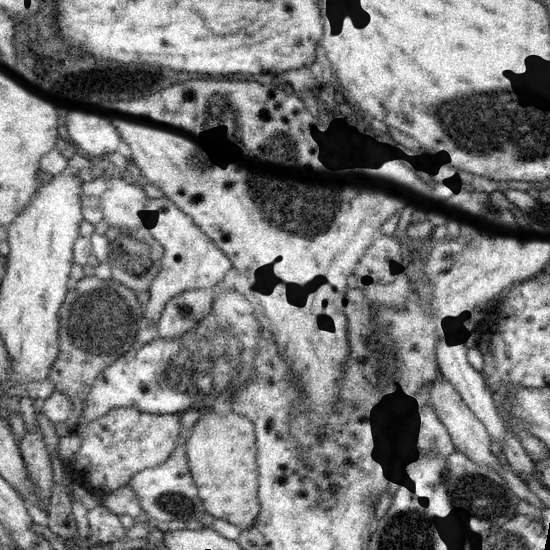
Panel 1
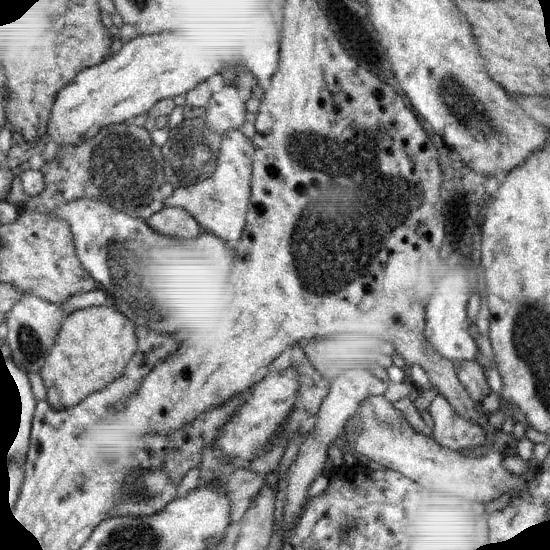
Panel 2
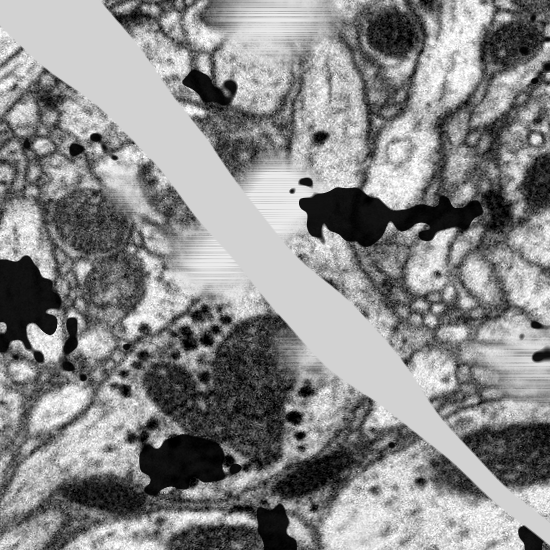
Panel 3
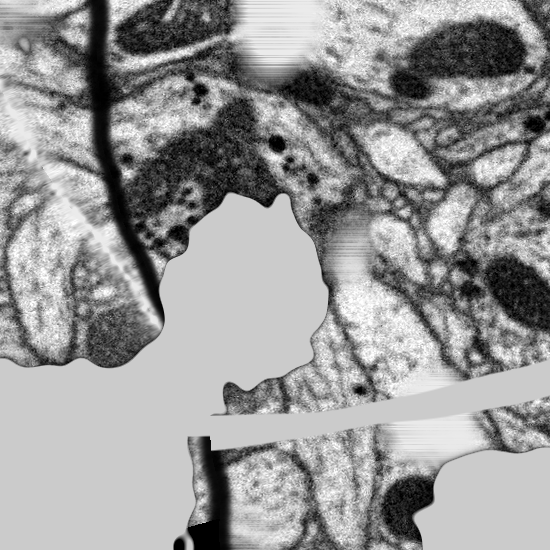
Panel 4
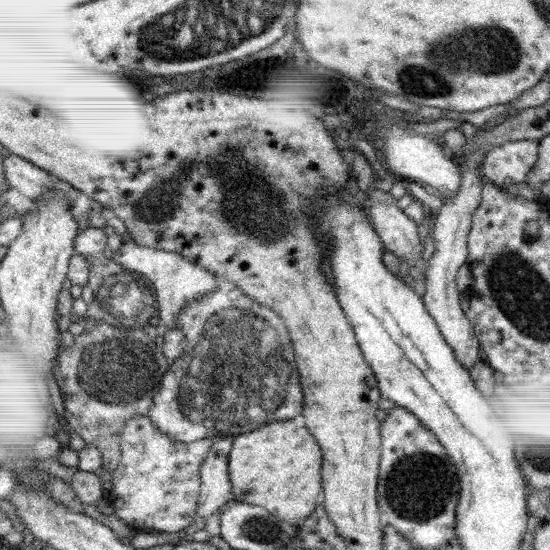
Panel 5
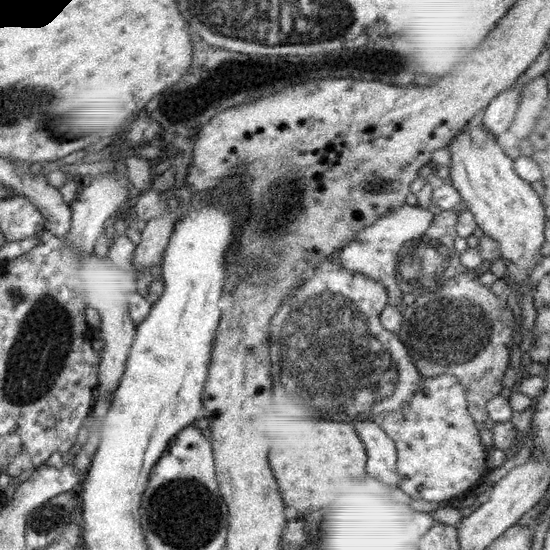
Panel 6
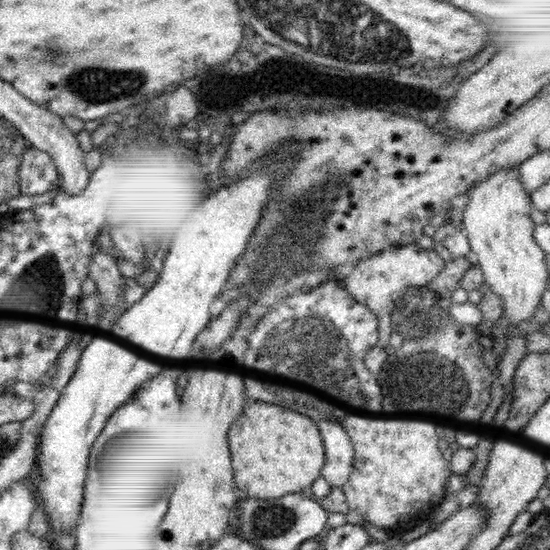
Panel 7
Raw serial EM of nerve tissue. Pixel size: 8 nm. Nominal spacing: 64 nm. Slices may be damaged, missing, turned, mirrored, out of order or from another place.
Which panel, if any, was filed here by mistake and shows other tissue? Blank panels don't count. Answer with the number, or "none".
none

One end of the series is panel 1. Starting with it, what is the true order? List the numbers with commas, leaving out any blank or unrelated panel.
1, 2, 3, 4, 5, 6, 7

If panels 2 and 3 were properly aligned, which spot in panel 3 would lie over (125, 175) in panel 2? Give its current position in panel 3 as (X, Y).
(97, 218)

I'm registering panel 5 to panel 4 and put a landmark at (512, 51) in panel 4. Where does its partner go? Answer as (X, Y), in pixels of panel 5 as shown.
(514, 51)

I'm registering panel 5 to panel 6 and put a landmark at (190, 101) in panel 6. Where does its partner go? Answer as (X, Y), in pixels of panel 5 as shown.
(316, 86)

